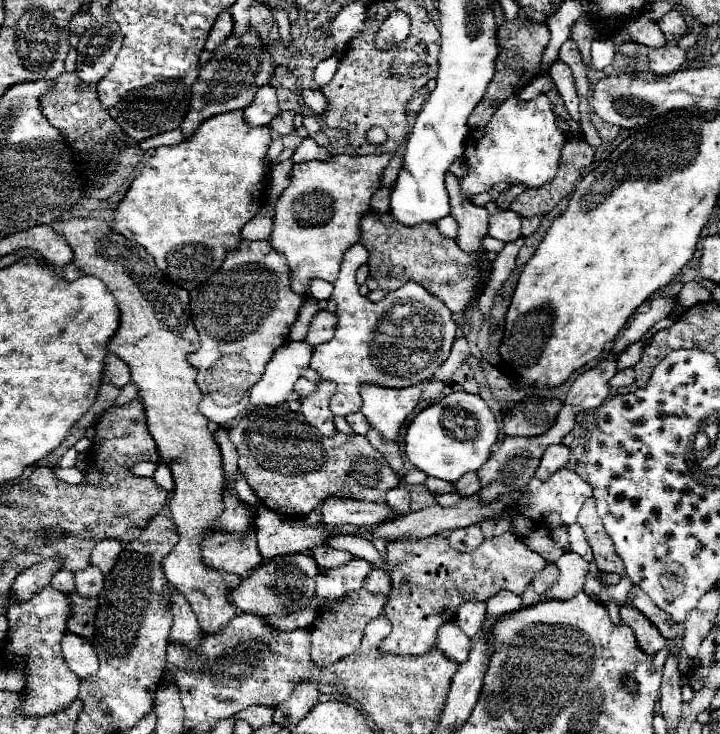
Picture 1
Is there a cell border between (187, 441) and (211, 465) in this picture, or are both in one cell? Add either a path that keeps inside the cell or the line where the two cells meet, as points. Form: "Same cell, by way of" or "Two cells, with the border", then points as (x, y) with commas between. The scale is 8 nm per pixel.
Same cell, by way of (197, 451)

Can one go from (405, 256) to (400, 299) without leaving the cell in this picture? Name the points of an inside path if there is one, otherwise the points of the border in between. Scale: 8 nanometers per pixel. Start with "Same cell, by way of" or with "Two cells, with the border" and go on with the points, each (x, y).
Two cells, with the border (387, 294), (403, 287), (406, 283), (416, 282), (422, 285), (424, 289), (427, 289), (428, 293), (443, 301), (444, 305), (456, 316)

